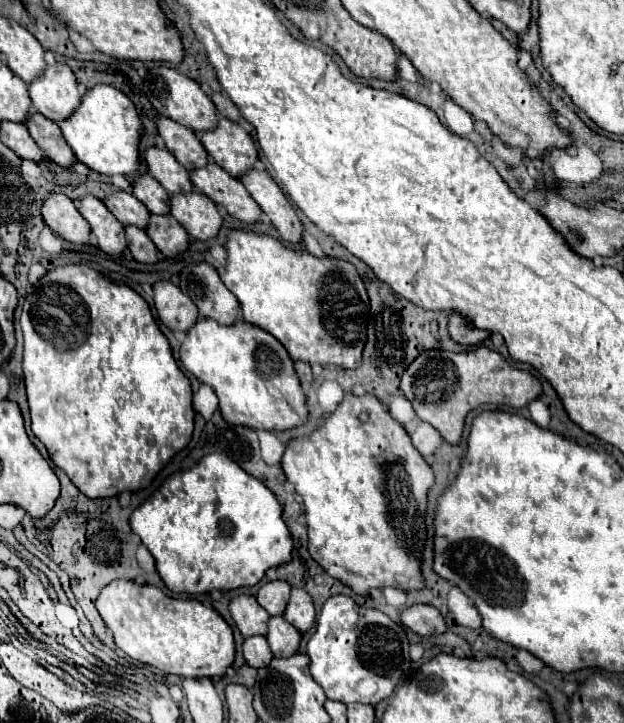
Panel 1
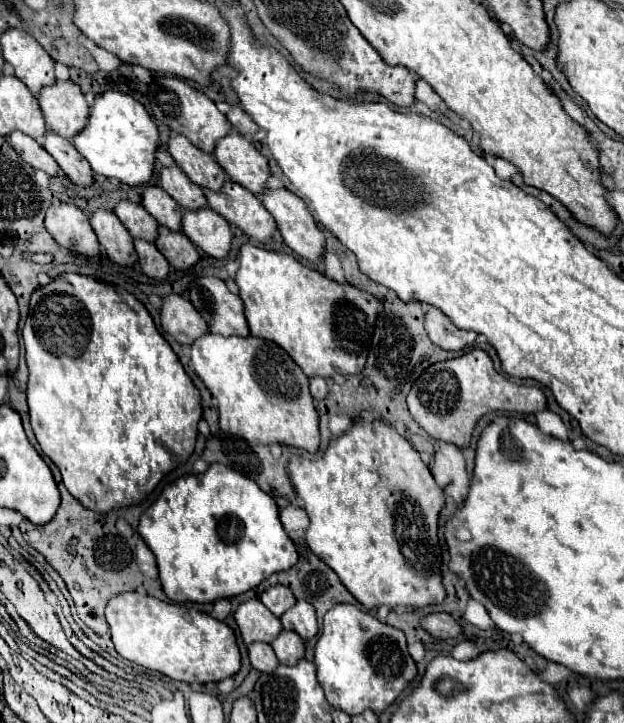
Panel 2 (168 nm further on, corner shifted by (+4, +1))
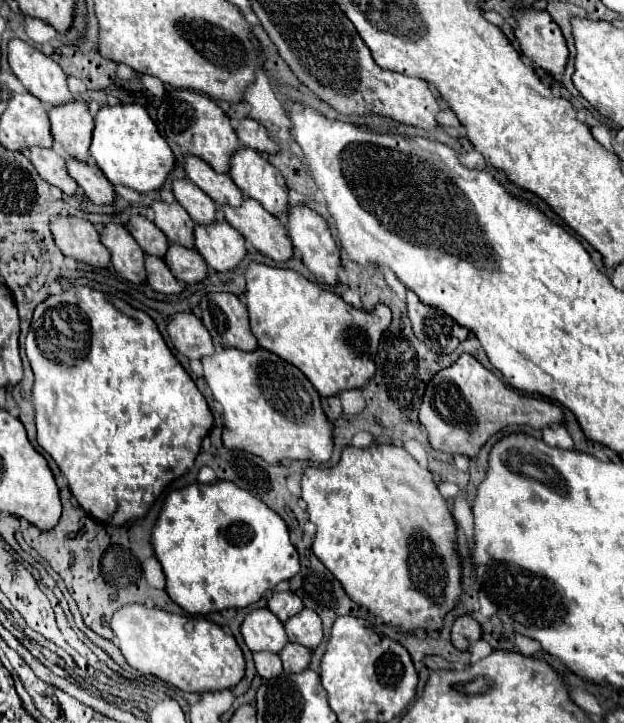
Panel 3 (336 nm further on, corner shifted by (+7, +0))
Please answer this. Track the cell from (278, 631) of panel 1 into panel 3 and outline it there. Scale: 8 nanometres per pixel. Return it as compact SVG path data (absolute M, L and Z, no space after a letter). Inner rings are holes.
M288 642L282 650L280 650L280 660L284 664L284 672L298 672L308 668L310 664L310 650L300 646L300 644L292 644Z

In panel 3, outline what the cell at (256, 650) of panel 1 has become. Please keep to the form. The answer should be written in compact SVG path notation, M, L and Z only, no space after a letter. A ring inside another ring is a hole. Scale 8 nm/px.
M254 652L254 664L256 664L256 672L262 678L274 678L276 674L282 672L282 662L278 654L272 652Z

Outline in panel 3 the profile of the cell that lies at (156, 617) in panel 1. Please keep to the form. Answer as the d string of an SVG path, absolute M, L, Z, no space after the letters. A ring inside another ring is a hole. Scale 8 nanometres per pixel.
M126 604L112 616L110 628L132 668L142 674L154 674L184 692L202 694L234 688L244 676L244 656L234 636L206 618L180 616L160 608L146 608L144 604Z

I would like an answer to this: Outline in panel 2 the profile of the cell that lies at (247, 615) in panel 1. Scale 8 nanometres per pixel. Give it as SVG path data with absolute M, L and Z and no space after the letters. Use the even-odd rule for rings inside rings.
M251 599L239 605L235 613L235 621L247 645L257 643L257 641L271 643L283 631L279 617L275 617L259 599Z

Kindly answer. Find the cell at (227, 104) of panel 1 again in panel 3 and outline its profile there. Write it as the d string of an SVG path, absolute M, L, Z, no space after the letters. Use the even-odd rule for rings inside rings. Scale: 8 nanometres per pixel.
M242 118L236 126L236 134L238 134L242 146L248 146L256 152L268 152L270 154L270 152L278 150L276 144L268 138L266 128L252 118Z

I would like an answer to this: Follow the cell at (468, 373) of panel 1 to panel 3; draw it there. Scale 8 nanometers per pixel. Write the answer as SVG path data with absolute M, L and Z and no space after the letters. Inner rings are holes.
M462 354L452 366L434 374L426 386L420 406L420 424L428 432L430 446L446 454L464 454L468 458L476 456L480 446L506 424L546 428L554 422L562 422L560 406L548 400L518 394L496 374L486 370L472 354Z

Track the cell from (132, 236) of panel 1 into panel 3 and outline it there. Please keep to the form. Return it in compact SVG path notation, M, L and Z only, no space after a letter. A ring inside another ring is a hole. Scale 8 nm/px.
M146 256L146 280L156 292L162 292L162 294L182 292L182 284L172 276L170 268L158 256Z

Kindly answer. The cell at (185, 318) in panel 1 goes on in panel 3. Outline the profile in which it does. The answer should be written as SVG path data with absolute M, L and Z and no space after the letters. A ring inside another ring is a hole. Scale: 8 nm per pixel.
M178 312L170 316L170 322L166 326L170 342L174 348L188 356L188 358L202 358L214 352L214 342L200 318L196 318L192 312Z

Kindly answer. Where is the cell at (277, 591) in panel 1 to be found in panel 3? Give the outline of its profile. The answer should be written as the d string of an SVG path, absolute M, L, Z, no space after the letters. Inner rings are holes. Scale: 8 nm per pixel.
M274 592L268 598L268 608L276 614L278 620L286 622L290 616L294 616L296 612L300 612L304 608L304 604L300 602L300 598L292 592Z

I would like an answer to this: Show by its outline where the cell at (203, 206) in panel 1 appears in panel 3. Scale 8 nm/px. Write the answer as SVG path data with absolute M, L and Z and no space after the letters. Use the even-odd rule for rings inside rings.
M226 222L196 224L194 246L208 266L218 272L228 272L240 264L246 254L244 238Z

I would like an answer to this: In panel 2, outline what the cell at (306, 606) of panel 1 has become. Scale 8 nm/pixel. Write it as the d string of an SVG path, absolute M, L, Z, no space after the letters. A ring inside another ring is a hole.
M299 599L293 609L289 609L287 613L281 615L281 623L283 623L285 629L299 633L299 637L303 641L313 639L319 633L315 607L311 603L307 603L307 601L303 601L303 599Z

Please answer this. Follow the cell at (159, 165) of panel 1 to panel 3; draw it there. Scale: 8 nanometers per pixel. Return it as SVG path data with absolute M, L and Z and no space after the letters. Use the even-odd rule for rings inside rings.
M186 178L172 180L174 198L182 204L182 208L190 214L196 224L210 224L216 220L216 204L210 196L206 196L198 186L194 186Z

